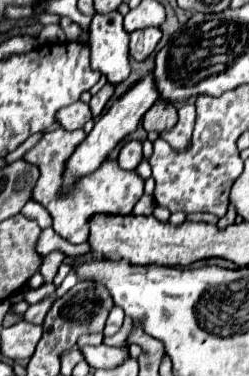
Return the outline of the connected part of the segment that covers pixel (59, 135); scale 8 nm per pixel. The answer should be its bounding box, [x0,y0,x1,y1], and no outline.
[23,127,143,243]

